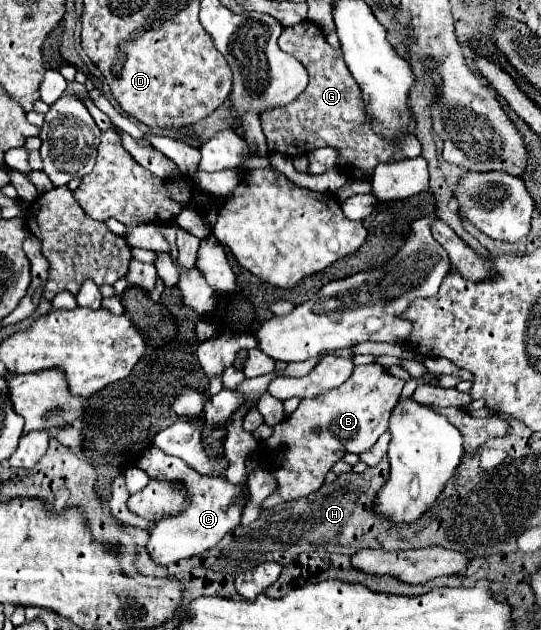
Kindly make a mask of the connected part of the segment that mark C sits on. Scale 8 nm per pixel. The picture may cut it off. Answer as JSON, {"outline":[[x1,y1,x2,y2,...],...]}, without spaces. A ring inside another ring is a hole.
{"outline":[[156,446,148,448,142,454,142,458,138,460,138,466,144,468,152,476,152,479,184,478,188,482,186,484,188,492,192,494,192,500,184,508,184,512,180,512,178,516,170,516,170,518,164,518,164,520,156,522,156,528,150,534,150,540,146,544,150,556,156,562,168,564,168,562,190,558,190,556,196,556,196,554,200,554,204,550,210,550,224,538,226,532,240,526,242,510,248,504,248,486,246,486,246,482,244,484,230,484,230,480,226,476,202,476,196,470,192,470,190,466,186,466,180,458,168,456]]}

